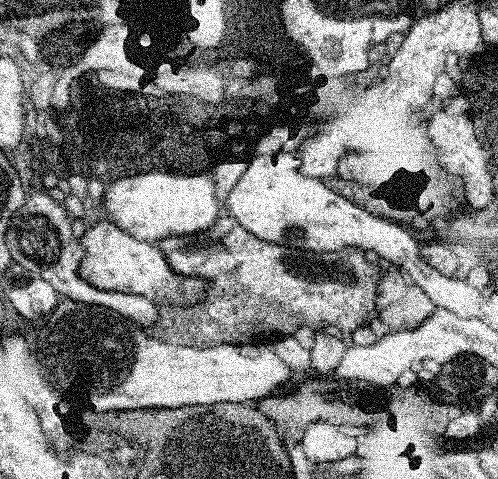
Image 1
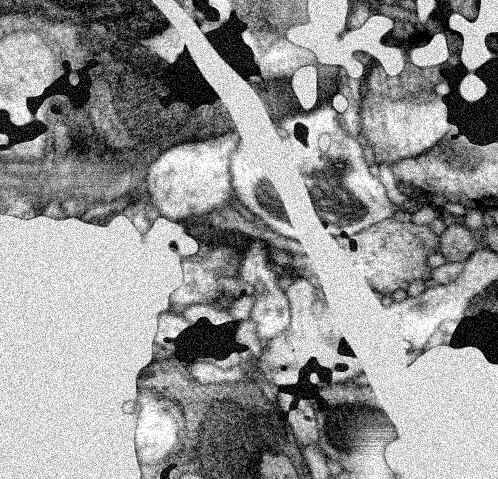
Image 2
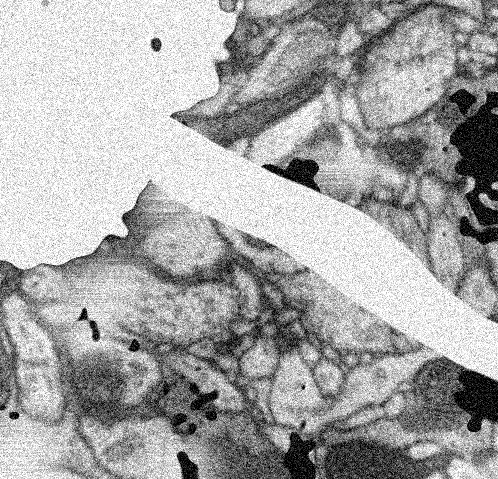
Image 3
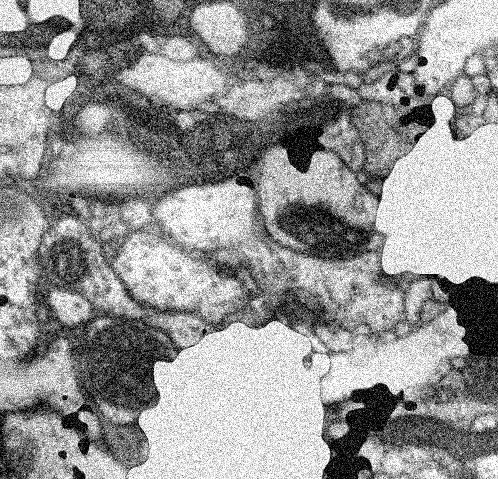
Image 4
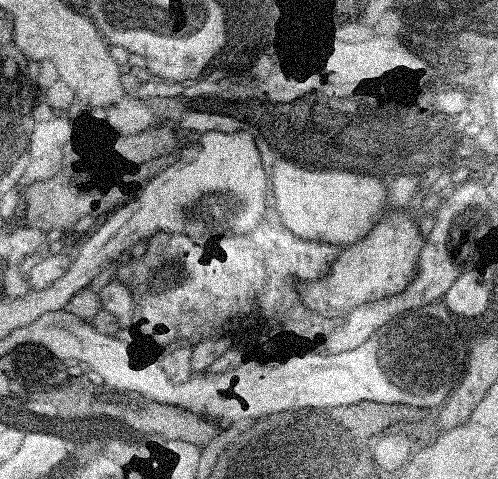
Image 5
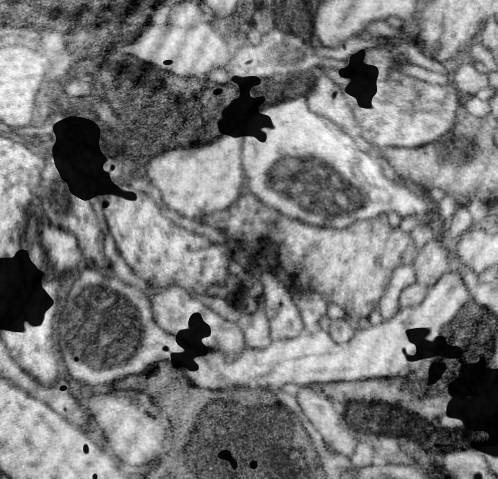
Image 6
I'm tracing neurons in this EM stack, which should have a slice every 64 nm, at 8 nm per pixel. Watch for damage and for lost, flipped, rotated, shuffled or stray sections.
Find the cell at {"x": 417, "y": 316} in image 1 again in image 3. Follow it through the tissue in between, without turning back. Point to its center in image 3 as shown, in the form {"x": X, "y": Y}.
{"x": 446, "y": 254}

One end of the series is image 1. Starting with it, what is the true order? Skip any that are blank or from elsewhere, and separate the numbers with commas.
1, 5, 4, 6, 2, 3

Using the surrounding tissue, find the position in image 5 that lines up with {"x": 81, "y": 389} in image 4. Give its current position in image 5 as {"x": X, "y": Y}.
{"x": 462, "y": 371}

